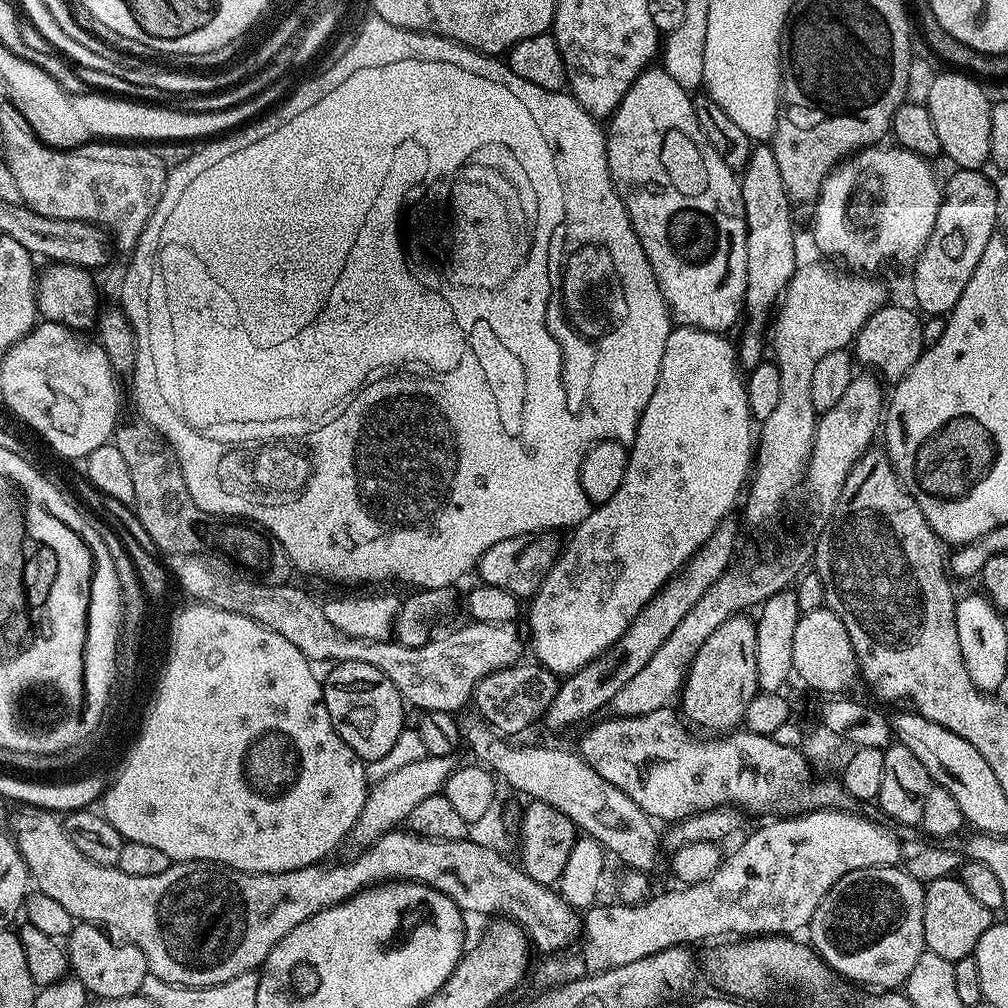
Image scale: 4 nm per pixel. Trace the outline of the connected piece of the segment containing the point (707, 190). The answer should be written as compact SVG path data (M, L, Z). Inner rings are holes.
M649 67L636 79L634 86L630 86L630 90L626 90L626 98L622 98L622 102L607 121L606 139L608 142L608 169L612 175L612 181L616 187L616 192L626 206L632 229L652 267L652 273L660 287L660 293L664 295L664 302L668 306L671 319L677 325L685 328L700 328L704 332L724 334L729 331L727 328L732 328L735 324L737 327L744 311L744 295L746 294L746 278L748 277L748 258L746 256L748 231L746 230L746 218L742 206L740 181L737 173L731 172L726 166L726 162L722 162L722 158L718 158L718 150L714 150L714 146L710 146L706 134L702 134L702 126L698 126L698 118L694 114L694 100L690 92L683 89L663 67Z

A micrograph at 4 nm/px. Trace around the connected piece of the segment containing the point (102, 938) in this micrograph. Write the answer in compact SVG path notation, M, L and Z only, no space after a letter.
M80 922L66 937L68 962L74 976L82 981L93 997L117 1000L140 992L143 979L148 975L146 954L136 944L113 938L103 927Z

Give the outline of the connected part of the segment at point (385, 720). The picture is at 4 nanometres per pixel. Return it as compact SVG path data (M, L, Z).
M346 662L329 668L332 669L329 670L328 677L325 675L322 680L324 701L326 710L330 710L330 718L338 734L355 750L359 759L367 762L382 758L394 746L400 732L405 729L406 701L404 697L396 689L394 682L390 682L390 678L386 678L386 674L382 674L382 670L374 666L366 666L362 662Z

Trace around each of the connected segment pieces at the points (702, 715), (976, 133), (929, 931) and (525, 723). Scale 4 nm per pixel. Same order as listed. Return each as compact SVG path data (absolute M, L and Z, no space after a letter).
M733 614L722 622L717 629L704 641L697 654L687 666L686 679L683 682L684 696L683 719L689 725L697 724L705 728L708 734L728 734L741 727L744 712L756 695L756 620L748 614Z
M944 70L928 88L926 107L940 140L940 151L953 160L957 169L983 169L992 155L990 146L990 114L993 101L988 100L979 79L960 70Z
M955 875L938 878L926 885L922 926L927 951L953 962L971 956L975 953L982 934L986 934L993 922L993 909L975 901L970 895L970 890L966 890L966 886L962 886L962 882Z
M517 662L508 668L490 673L482 682L478 682L474 697L474 708L487 723L505 737L512 738L515 732L524 732L532 723L543 721L546 702L555 698L558 689L558 677L555 672L539 662L524 664Z

